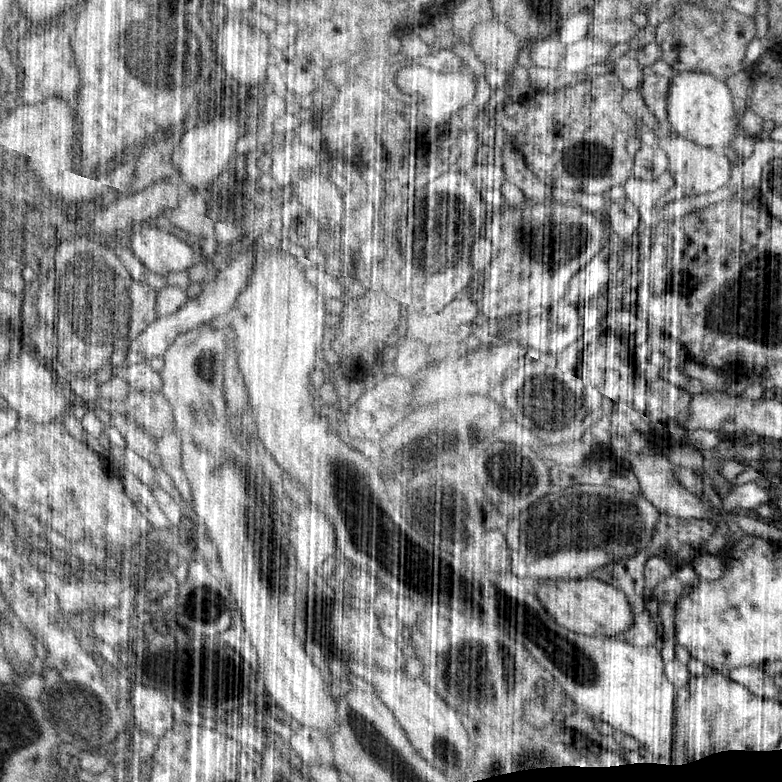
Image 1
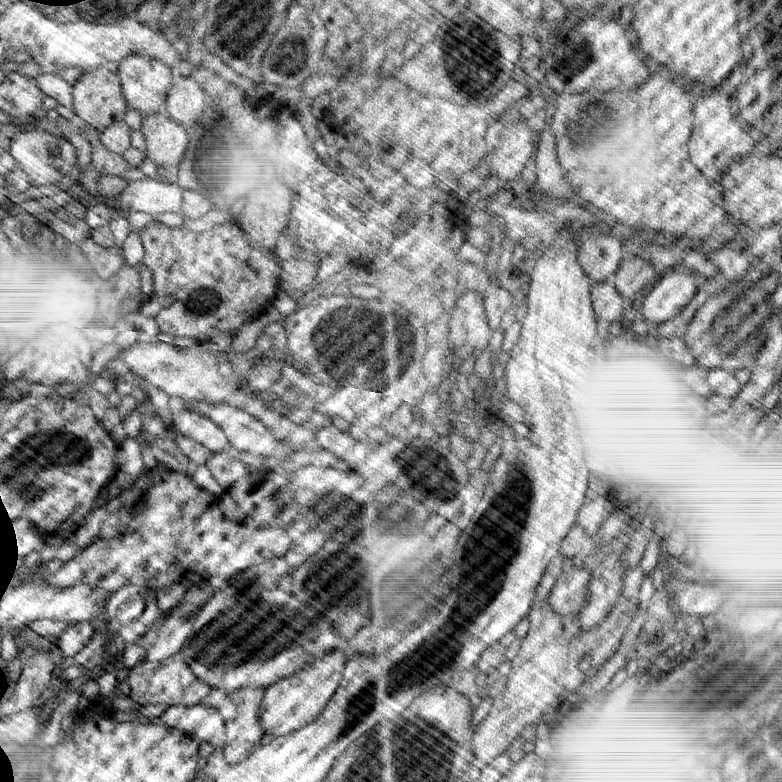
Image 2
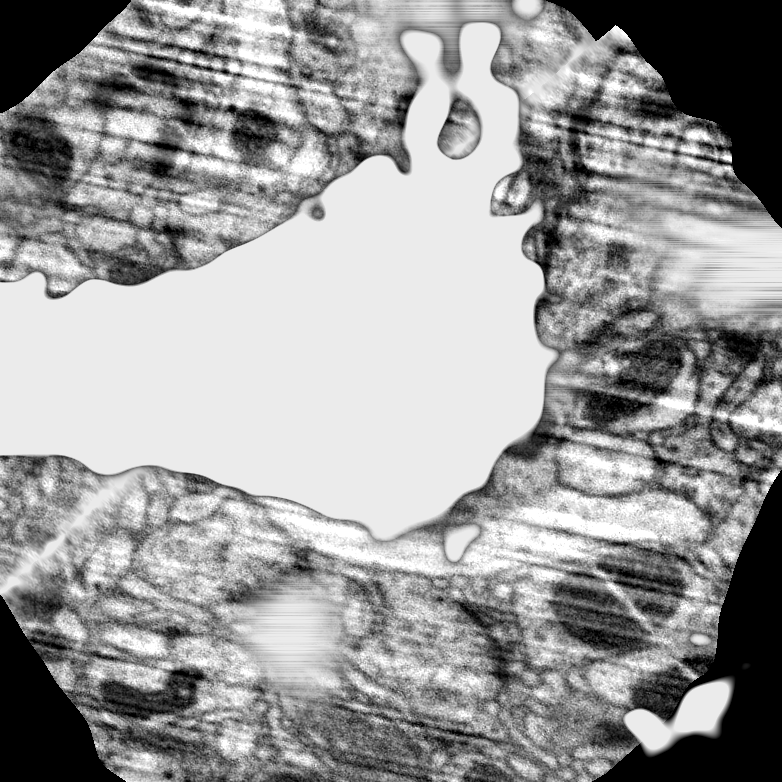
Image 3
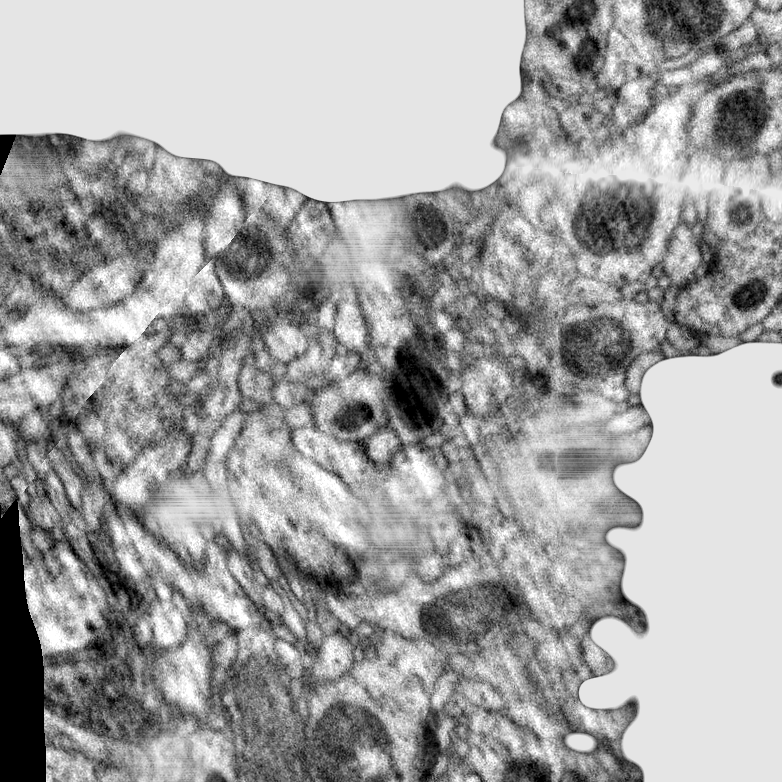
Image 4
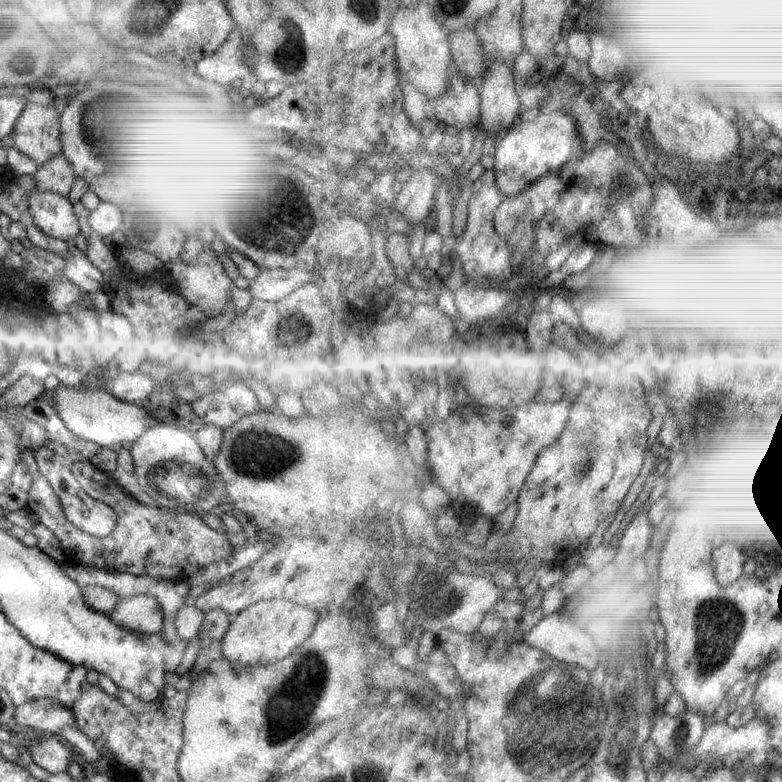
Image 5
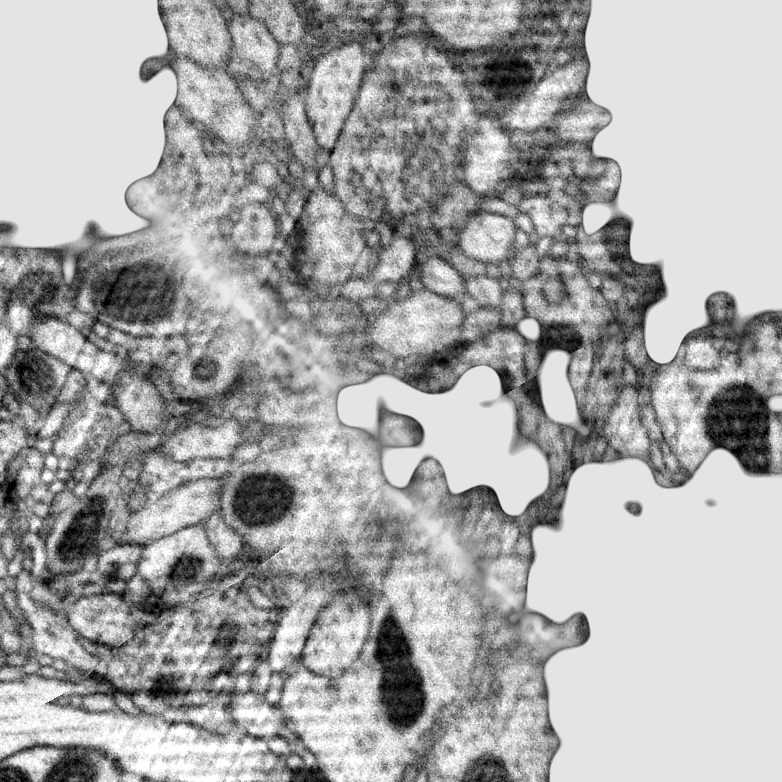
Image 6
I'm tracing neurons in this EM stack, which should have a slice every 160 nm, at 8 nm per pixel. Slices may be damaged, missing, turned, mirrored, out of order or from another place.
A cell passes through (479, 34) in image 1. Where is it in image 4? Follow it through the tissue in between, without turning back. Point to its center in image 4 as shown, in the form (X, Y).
(683, 258)

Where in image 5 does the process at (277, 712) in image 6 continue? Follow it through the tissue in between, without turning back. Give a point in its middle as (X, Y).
(140, 614)

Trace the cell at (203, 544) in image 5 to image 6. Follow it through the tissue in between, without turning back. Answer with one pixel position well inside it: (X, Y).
(210, 633)

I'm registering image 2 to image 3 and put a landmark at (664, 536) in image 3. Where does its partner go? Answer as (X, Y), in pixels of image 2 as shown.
(314, 771)

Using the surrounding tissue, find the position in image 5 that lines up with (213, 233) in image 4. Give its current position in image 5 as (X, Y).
(654, 170)

